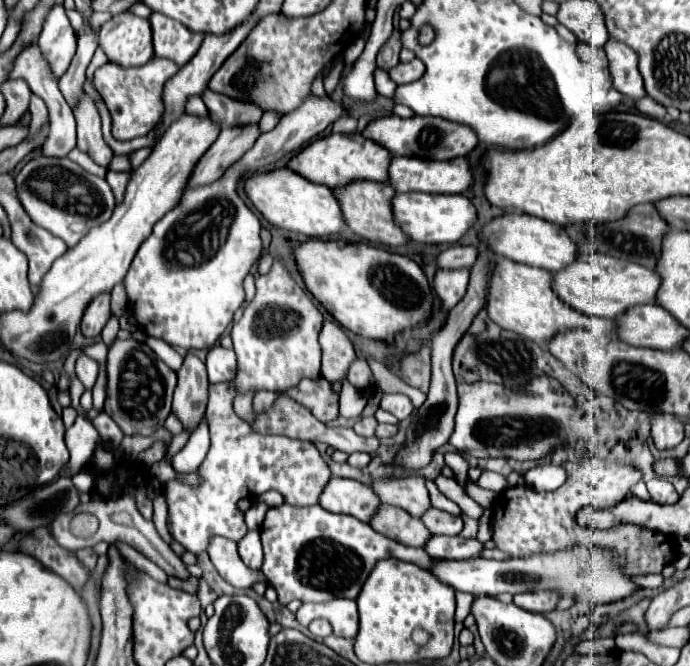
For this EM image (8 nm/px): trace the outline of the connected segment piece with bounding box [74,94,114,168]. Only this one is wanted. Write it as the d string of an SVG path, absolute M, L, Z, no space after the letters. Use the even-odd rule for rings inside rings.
M84 94L80 98L80 104L74 110L74 116L76 116L76 124L78 124L78 148L82 152L86 152L96 164L108 168L108 164L114 158L114 152L102 138L100 116L88 94Z

